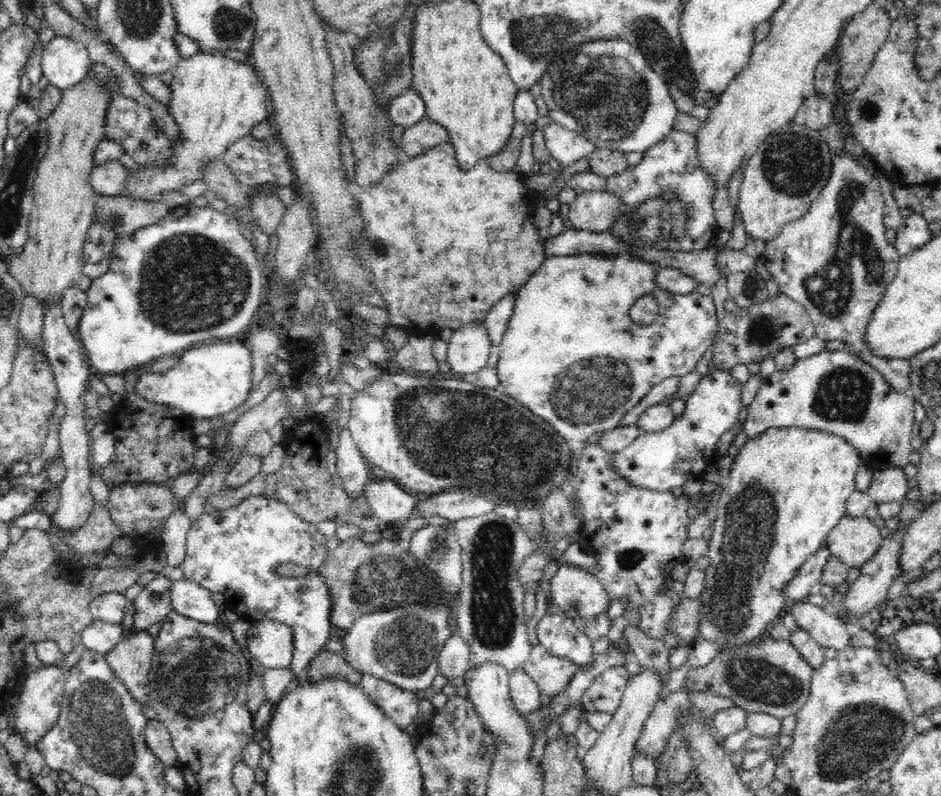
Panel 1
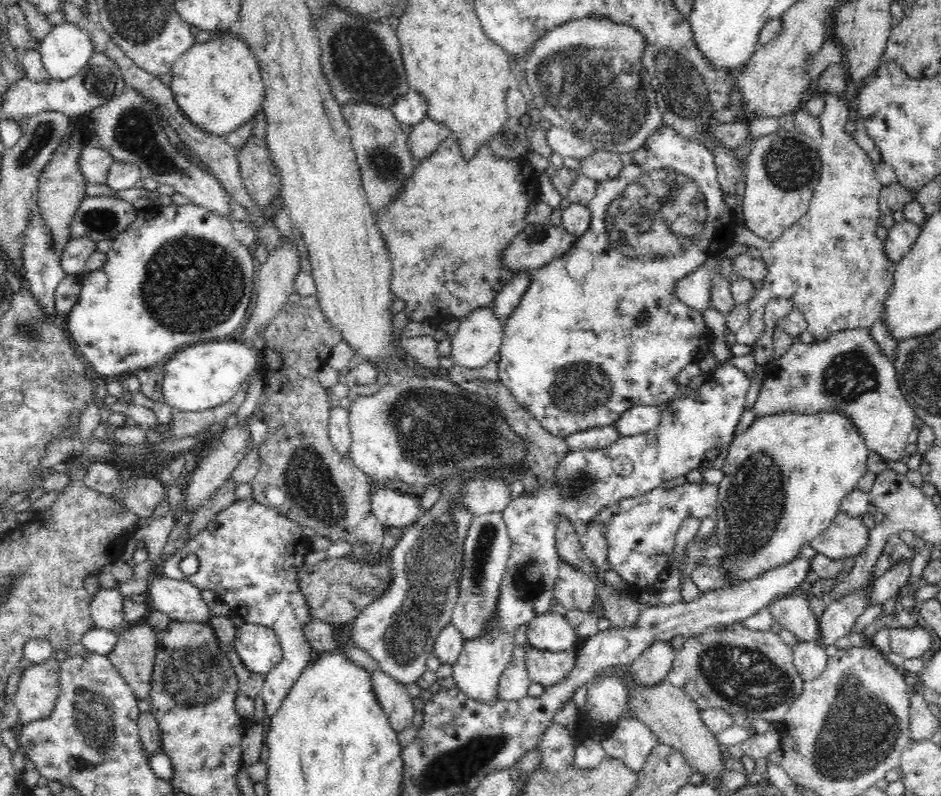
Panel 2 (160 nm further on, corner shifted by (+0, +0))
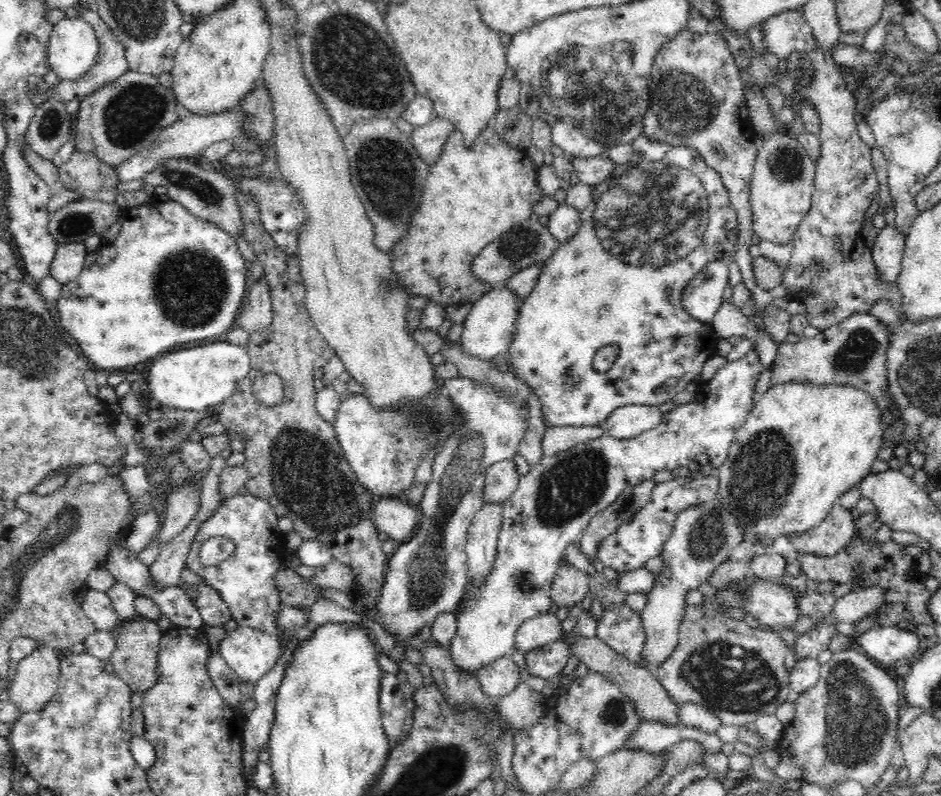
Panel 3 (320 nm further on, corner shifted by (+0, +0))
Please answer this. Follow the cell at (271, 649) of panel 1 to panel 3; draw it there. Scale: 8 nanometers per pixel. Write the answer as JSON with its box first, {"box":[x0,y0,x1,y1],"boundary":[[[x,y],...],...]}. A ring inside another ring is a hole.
{"box":[219,626,278,684],"boundary":[[[236,626],[222,638],[219,653],[240,682],[255,684],[277,664],[278,641],[263,630]]]}

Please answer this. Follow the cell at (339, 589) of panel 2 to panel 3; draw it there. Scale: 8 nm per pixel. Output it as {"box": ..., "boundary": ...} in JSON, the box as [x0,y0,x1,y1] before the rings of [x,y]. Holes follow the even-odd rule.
{"box":[275,569,322,611],"boundary":[[[278,569],[275,574],[275,587],[279,592],[279,599],[286,606],[308,611],[309,608],[322,597],[318,593],[320,586],[308,583],[310,578],[302,578],[294,569]]]}

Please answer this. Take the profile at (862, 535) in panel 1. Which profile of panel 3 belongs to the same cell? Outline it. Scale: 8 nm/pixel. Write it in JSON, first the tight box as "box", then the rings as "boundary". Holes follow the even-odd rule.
{"box":[783,499,857,557],"boundary":[[[836,499],[831,511],[818,526],[803,533],[788,535],[783,541],[802,554],[829,557],[846,547],[856,536],[857,529],[850,510],[840,504],[840,499]]]}

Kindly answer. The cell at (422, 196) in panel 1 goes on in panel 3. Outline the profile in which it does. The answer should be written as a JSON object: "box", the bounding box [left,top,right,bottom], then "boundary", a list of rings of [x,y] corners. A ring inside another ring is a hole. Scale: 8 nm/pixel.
{"box":[390,123,544,308],"boundary":[[[491,123],[483,128],[469,147],[464,145],[464,135],[455,128],[444,144],[438,164],[430,168],[422,204],[414,212],[408,233],[390,254],[396,278],[406,287],[410,296],[427,296],[430,302],[439,302],[446,308],[454,303],[473,305],[494,287],[475,279],[471,273],[472,262],[492,240],[512,230],[512,226],[516,227],[533,218],[534,206],[544,196],[538,186],[537,169],[528,152],[504,141]]]}

